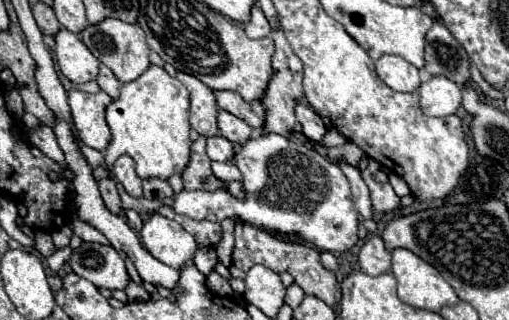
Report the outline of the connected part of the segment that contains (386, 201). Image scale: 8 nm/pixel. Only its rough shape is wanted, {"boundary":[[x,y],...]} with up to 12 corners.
{"boundary":[[371,170],[363,172],[371,192],[373,210],[391,212],[399,196],[389,182],[375,182]]}

